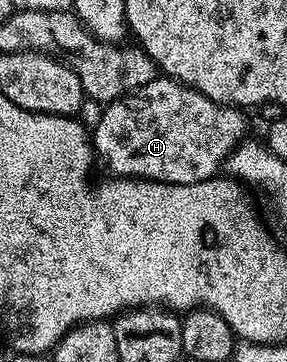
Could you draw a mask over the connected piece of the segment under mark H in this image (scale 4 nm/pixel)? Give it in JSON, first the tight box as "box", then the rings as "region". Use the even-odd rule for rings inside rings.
{"box":[90,75,245,185],"region":[[[158,75],[150,83],[103,106],[90,140],[109,174],[175,185],[202,183],[225,168],[228,157],[245,140],[245,110],[219,105],[171,77]]]}

